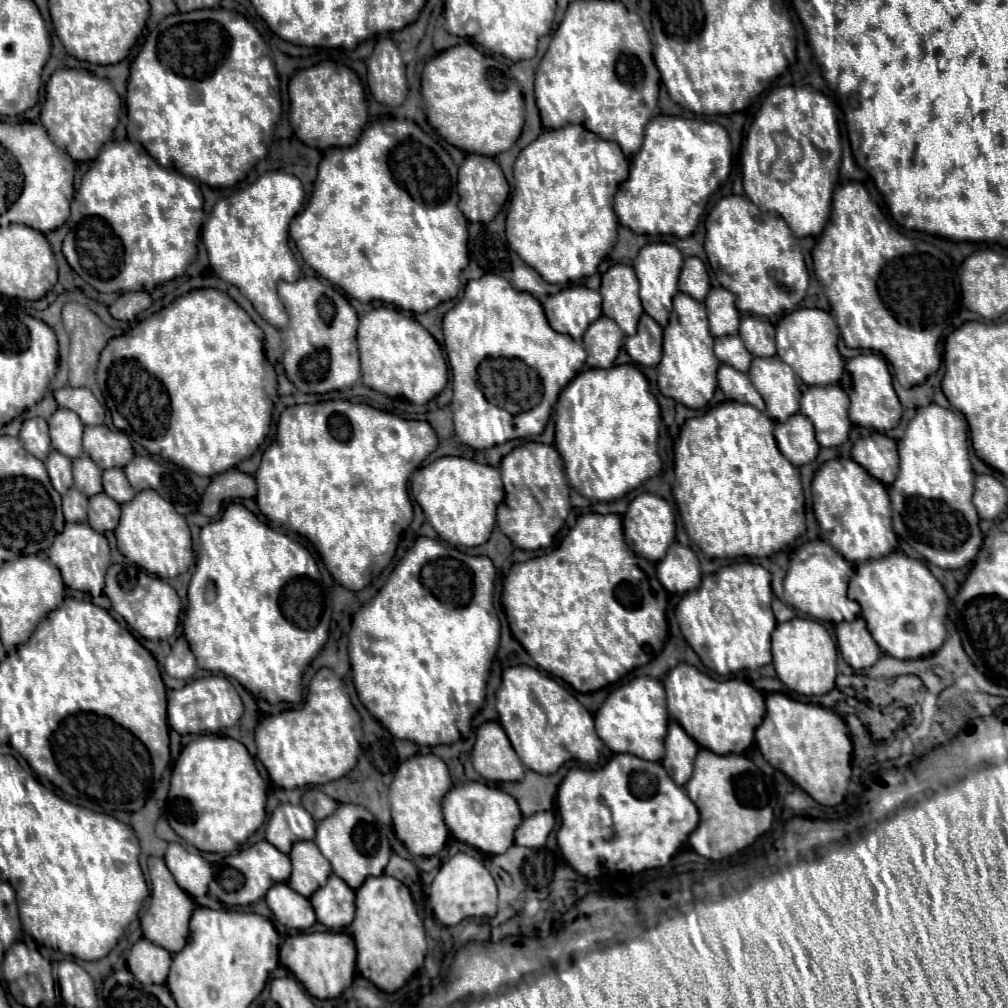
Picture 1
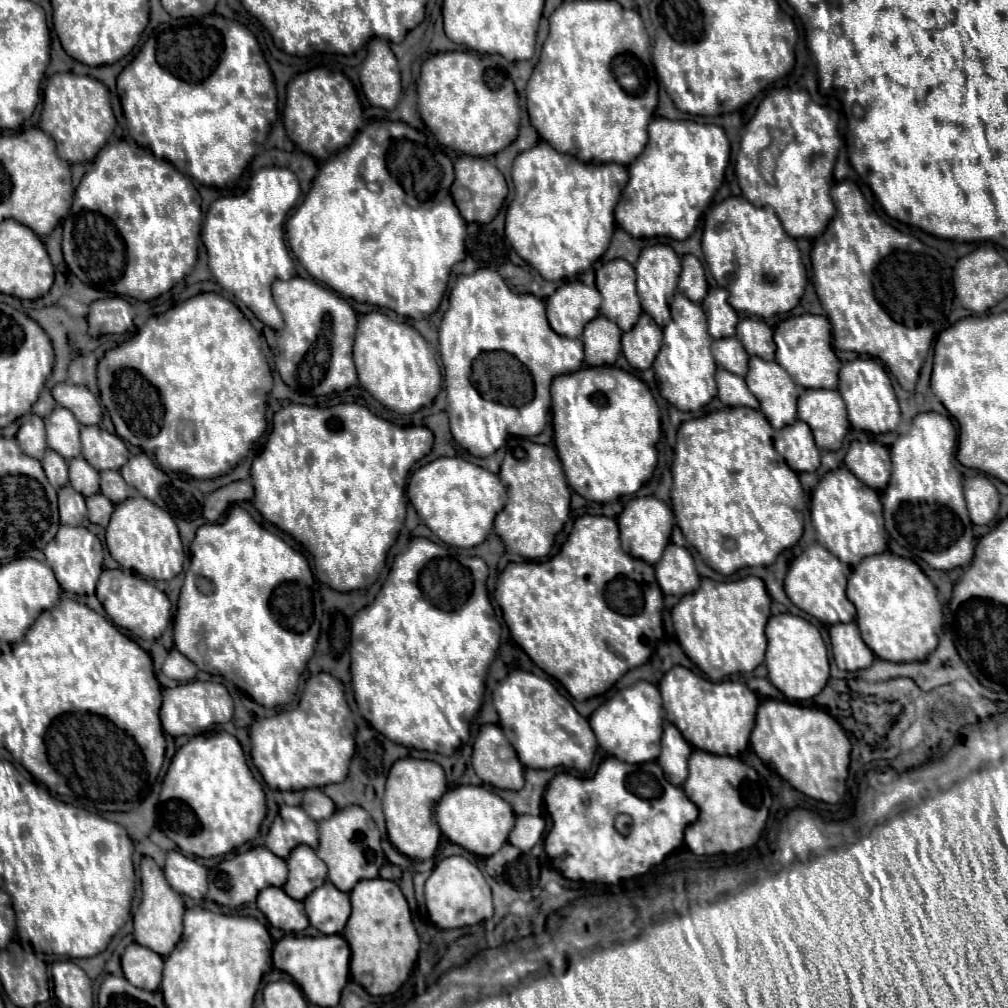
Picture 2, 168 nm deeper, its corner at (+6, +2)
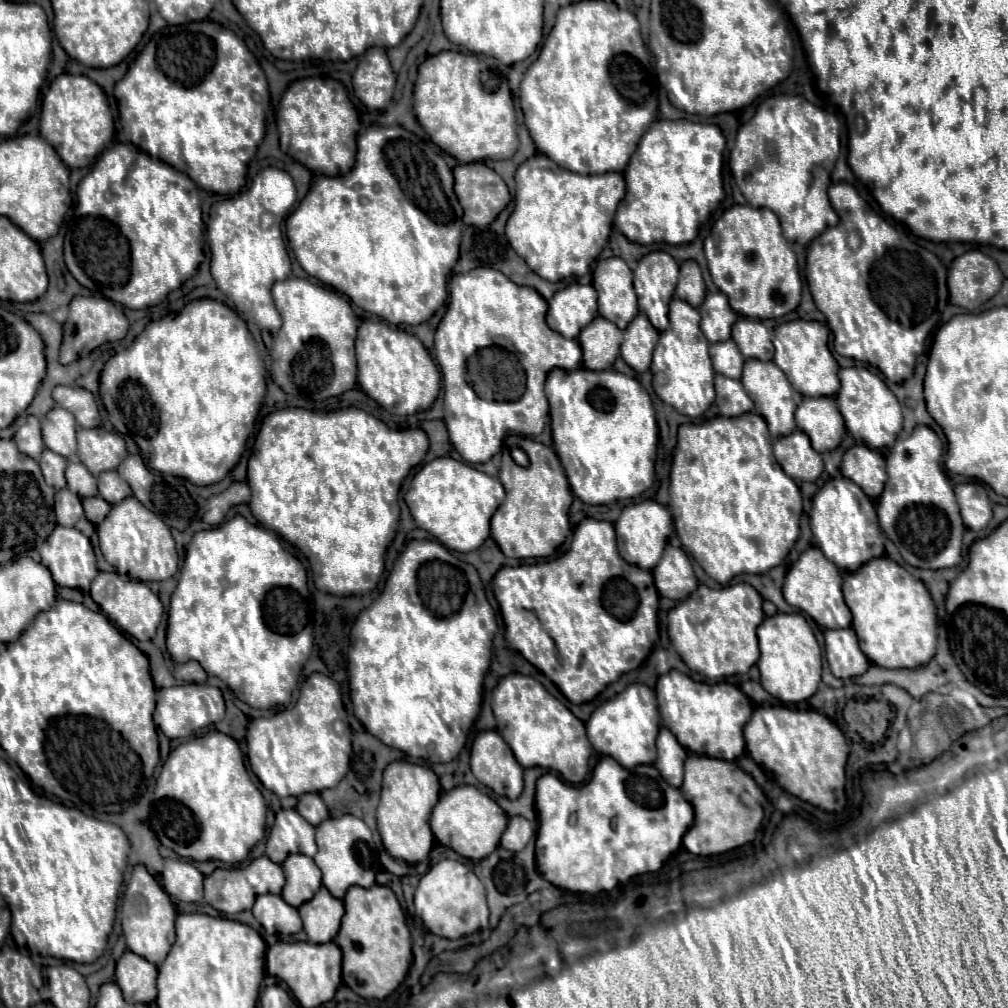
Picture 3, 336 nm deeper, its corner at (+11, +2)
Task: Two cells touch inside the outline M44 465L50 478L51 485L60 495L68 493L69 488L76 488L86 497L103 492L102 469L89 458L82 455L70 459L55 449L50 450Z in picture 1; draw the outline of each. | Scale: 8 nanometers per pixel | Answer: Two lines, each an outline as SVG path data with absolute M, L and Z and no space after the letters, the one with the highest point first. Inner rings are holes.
M55 449L50 450L44 465L50 478L51 485L60 495L68 493L69 488L74 487L72 474L72 459L65 457Z
M82 455L72 459L72 474L74 477L74 488L85 494L86 497L95 496L103 492L102 469L89 458L89 455Z

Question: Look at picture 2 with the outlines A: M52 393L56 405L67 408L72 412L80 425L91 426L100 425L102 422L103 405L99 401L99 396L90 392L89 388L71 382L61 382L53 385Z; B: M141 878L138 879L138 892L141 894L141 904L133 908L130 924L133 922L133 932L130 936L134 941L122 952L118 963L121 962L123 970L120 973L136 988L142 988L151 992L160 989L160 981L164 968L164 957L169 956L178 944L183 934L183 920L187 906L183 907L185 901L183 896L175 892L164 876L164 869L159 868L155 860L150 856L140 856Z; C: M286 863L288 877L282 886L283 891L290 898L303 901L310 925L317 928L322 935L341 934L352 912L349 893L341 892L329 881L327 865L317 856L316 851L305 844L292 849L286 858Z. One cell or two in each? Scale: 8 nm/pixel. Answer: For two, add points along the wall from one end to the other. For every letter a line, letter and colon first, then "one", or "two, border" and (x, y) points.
A: one
B: two, border (134, 940), (136, 943), (148, 947), (163, 957)
C: two, border (328, 879), (315, 889), (302, 900)

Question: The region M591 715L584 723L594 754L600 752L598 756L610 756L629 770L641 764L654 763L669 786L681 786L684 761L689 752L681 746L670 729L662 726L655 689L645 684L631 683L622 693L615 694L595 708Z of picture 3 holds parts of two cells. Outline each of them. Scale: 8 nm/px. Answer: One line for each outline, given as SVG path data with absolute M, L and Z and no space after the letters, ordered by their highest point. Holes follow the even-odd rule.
M631 683L622 693L595 708L591 715L584 723L594 754L600 752L598 756L610 756L629 770L641 764L655 763L656 740L662 727L655 689Z
M661 727L656 740L655 766L669 786L679 788L682 784L684 761L689 752L678 742L670 729Z

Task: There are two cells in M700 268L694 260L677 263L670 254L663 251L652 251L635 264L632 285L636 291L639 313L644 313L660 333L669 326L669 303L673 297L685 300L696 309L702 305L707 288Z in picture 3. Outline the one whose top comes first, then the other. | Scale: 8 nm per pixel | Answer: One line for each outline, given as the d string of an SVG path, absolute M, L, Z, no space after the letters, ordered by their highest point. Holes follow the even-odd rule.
M652 251L641 257L633 268L633 287L636 291L639 313L644 313L654 328L661 333L669 326L669 303L675 294L675 285L679 278L679 263L663 251Z
M694 260L679 263L679 278L675 285L675 298L685 300L698 309L705 299L707 288L703 280L700 265Z

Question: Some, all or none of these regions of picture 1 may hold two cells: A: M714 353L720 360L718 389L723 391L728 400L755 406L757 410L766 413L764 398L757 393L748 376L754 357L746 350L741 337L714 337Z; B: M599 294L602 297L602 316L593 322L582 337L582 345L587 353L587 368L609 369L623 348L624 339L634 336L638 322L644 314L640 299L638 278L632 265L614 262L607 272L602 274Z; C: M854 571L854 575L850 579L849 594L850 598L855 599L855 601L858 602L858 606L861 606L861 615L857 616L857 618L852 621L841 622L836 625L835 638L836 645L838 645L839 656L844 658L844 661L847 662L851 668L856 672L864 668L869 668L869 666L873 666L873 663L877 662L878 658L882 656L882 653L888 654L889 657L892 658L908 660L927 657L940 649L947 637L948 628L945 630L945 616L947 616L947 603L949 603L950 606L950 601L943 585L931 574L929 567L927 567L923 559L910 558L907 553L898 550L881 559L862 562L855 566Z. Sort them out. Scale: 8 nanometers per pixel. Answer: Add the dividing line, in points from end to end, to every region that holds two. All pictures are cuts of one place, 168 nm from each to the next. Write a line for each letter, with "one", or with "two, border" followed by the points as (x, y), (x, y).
A: two, border (720, 363), (727, 363), (747, 373)
B: two, border (602, 315), (610, 317), (626, 336)
C: two, border (861, 614), (872, 639), (882, 652)

